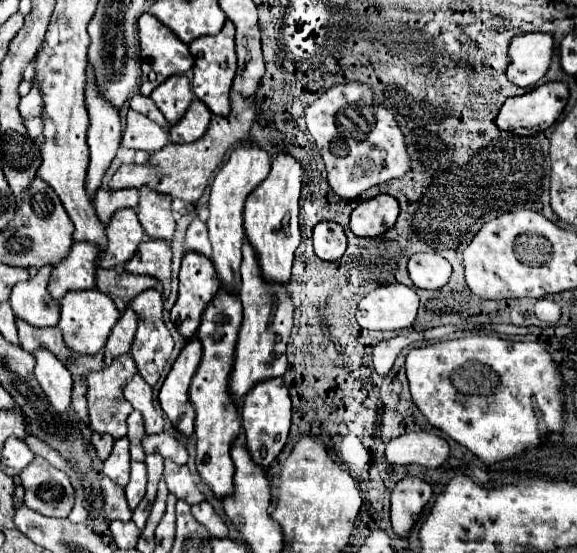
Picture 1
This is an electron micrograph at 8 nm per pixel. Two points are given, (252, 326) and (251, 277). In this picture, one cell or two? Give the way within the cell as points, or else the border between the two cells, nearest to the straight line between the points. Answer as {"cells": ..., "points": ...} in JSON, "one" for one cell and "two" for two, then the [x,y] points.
{"cells":"one","points":[[254,302]]}

